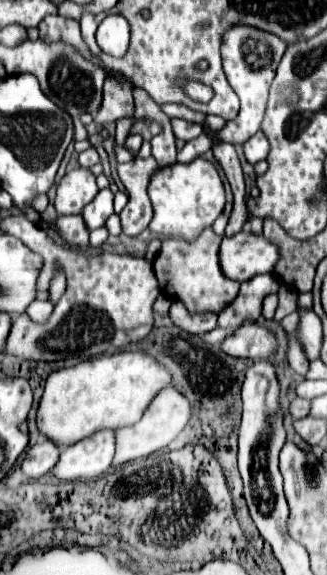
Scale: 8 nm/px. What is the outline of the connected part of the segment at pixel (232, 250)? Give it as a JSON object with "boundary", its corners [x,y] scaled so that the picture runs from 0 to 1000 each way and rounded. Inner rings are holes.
{"boundary":[[[731,403],[706,414],[688,410],[670,428],[670,463],[719,490],[755,490],[786,477],[829,477],[847,452],[847,428],[768,403]]]}

